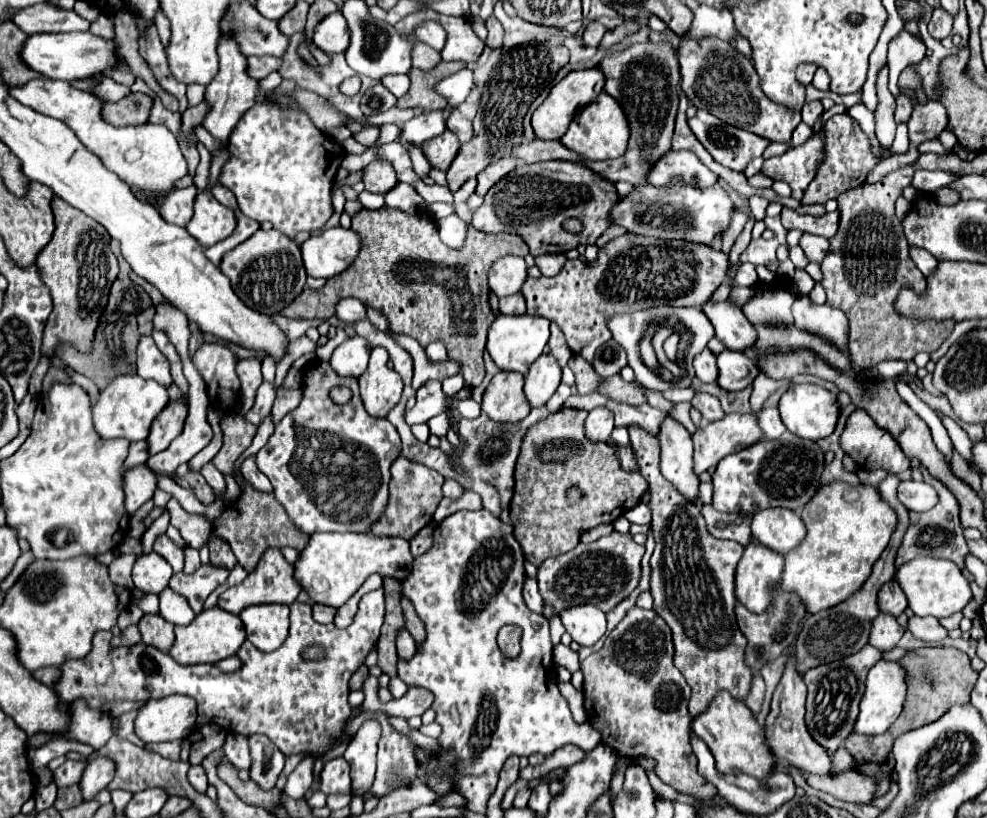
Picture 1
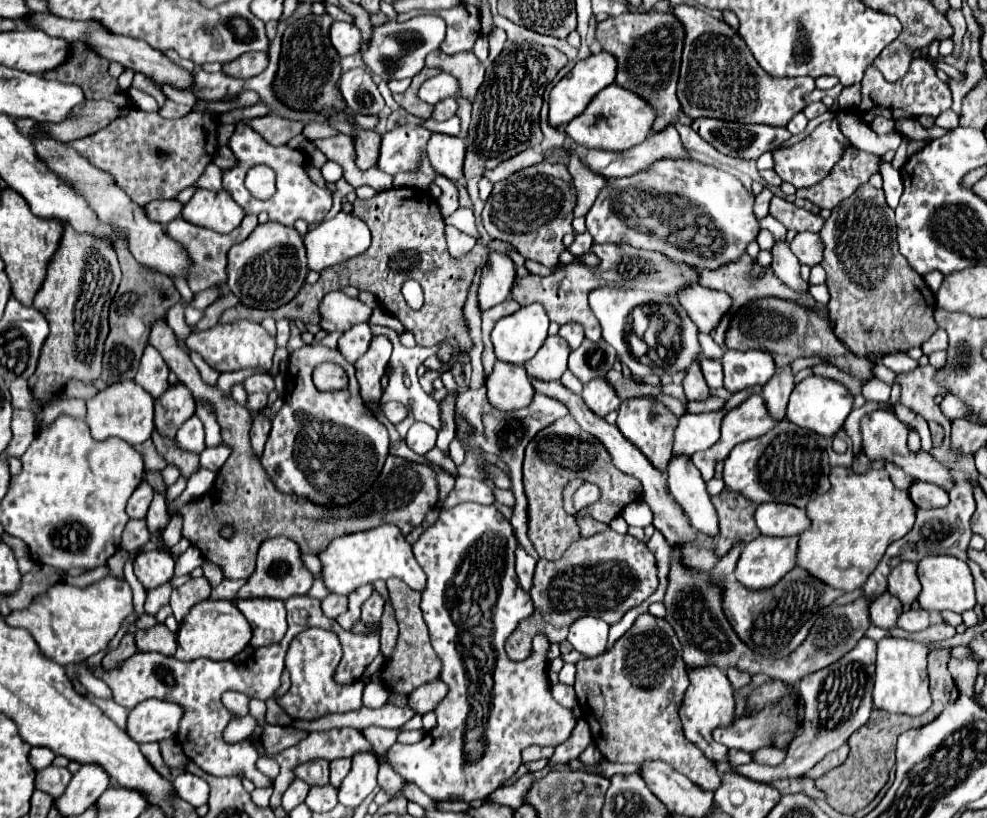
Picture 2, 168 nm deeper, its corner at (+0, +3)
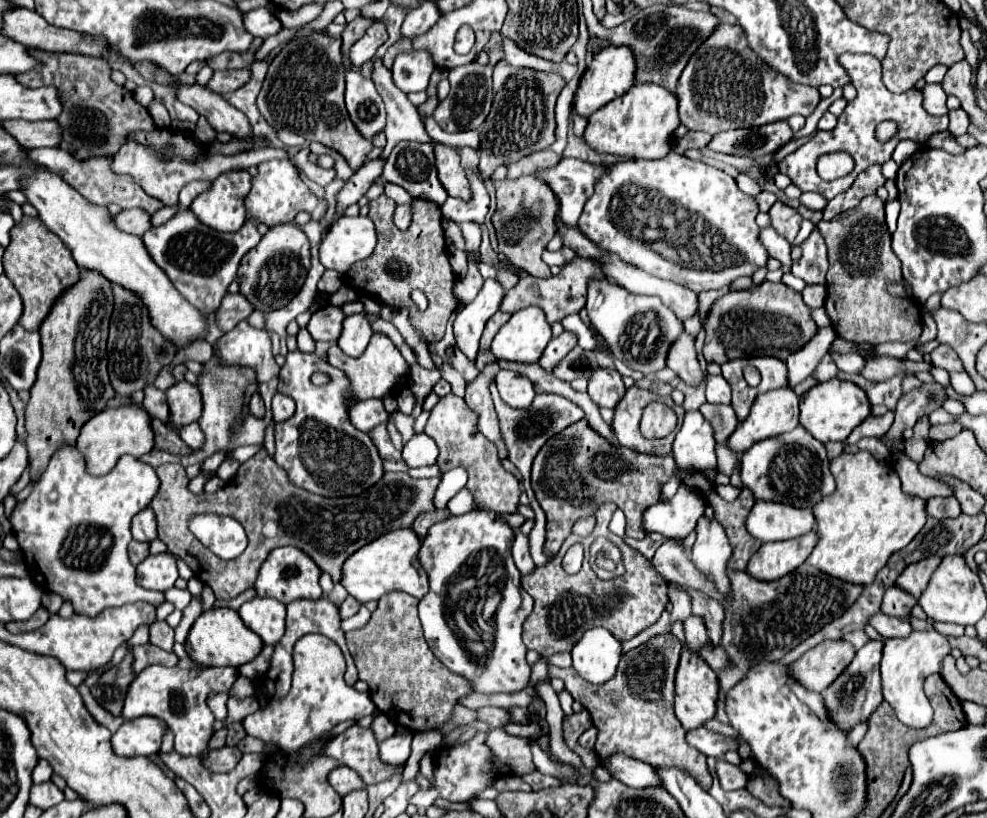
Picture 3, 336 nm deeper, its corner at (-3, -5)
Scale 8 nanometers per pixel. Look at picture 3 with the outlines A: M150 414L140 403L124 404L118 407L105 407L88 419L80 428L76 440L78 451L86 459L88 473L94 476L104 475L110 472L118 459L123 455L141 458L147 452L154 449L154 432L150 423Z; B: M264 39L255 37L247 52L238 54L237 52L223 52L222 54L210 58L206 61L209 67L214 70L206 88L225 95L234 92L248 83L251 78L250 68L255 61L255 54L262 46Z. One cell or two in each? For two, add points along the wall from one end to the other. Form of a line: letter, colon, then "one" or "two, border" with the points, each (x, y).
A: one
B: two, border (248, 69), (229, 68), (214, 71)

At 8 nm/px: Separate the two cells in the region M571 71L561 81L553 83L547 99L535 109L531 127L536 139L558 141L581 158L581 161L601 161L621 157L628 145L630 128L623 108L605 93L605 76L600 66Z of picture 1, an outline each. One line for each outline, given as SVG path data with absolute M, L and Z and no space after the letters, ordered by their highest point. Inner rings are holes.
M600 66L595 68L579 68L571 71L561 81L553 83L547 99L535 109L531 117L531 127L536 139L558 141L567 132L572 119L591 101L604 91L605 76Z
M601 93L575 116L567 132L560 138L563 146L581 158L581 161L601 161L621 157L628 145L630 128L623 108L611 95Z

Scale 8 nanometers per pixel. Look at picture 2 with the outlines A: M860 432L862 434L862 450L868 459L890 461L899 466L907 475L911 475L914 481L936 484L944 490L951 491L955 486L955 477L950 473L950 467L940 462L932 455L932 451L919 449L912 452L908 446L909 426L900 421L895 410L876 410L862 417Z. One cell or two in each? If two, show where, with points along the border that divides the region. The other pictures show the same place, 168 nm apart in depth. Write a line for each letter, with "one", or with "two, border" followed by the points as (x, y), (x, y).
A: one

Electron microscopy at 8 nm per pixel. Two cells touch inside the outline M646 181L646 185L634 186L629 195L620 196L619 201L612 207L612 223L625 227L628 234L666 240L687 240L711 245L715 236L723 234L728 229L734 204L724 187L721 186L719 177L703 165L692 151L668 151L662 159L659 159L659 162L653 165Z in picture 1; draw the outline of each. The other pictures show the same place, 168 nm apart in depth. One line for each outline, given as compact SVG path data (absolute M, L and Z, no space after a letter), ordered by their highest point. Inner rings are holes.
M668 151L653 165L646 178L648 185L664 187L673 182L682 182L693 187L707 188L720 184L715 172L701 163L692 151Z
M682 182L664 187L637 185L627 196L620 196L612 207L612 223L622 225L628 234L666 240L687 240L711 245L715 236L728 229L734 204L721 184L699 188Z

